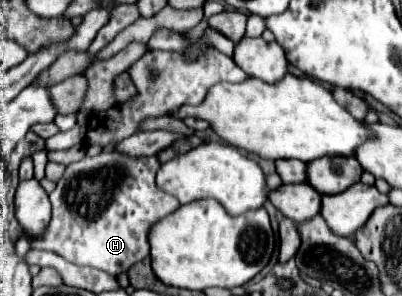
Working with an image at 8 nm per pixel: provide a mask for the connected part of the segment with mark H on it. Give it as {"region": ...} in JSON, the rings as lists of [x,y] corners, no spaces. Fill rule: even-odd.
{"region":[[[116,149],[102,151],[98,155],[84,157],[80,161],[66,165],[64,175],[56,181],[56,189],[50,193],[52,221],[46,229],[46,235],[32,243],[32,249],[44,249],[44,251],[58,253],[60,257],[64,257],[66,261],[74,265],[96,267],[110,275],[128,271],[136,261],[142,261],[144,257],[148,257],[148,251],[150,251],[148,235],[150,235],[152,225],[160,221],[162,217],[170,215],[170,211],[176,211],[180,207],[174,195],[162,191],[156,185],[156,173],[160,165],[162,163],[156,155],[130,157]]]}

